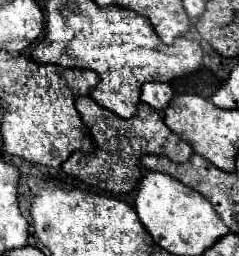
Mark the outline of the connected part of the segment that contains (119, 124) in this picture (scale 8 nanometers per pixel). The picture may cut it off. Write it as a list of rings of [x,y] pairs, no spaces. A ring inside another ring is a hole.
[[[80,96],[76,100],[76,108],[84,120],[84,124],[90,128],[90,134],[96,142],[96,150],[90,154],[74,152],[64,164],[62,170],[80,182],[110,192],[110,194],[126,194],[132,188],[136,188],[140,180],[140,158],[144,154],[160,154],[170,156],[174,162],[184,164],[192,154],[192,146],[184,142],[180,136],[176,136],[162,118],[162,112],[156,112],[154,108],[148,108],[146,104],[138,106],[138,114],[134,118],[120,118],[110,110],[104,110],[98,106],[90,96]]]

